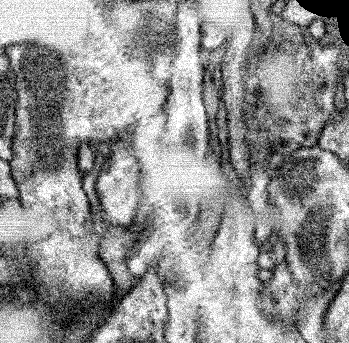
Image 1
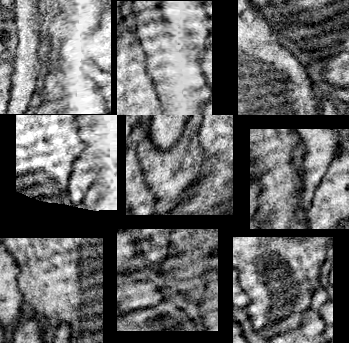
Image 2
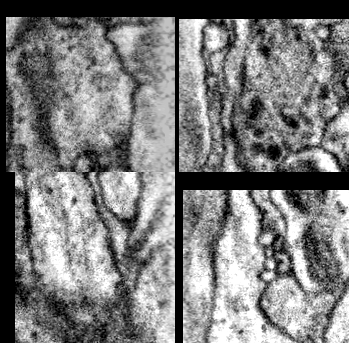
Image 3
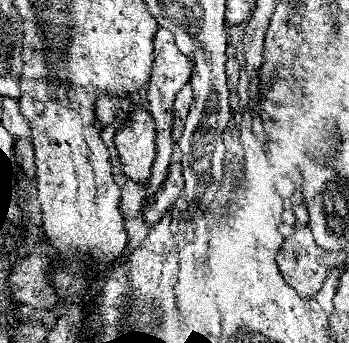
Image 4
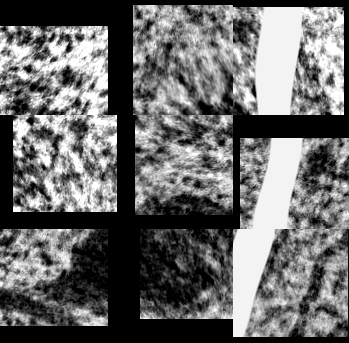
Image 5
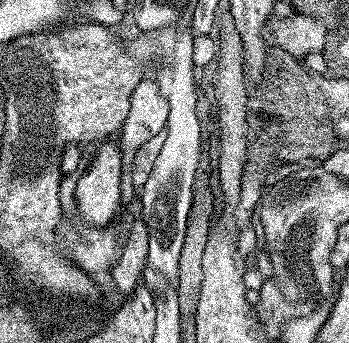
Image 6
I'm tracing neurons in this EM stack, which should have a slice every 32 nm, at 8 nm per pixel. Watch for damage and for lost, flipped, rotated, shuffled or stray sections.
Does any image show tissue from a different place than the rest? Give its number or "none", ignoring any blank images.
5

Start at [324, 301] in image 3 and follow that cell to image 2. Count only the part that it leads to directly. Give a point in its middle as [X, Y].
[306, 337]

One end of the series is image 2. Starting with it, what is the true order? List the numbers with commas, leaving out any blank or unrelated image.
2, 6, 1, 4, 3

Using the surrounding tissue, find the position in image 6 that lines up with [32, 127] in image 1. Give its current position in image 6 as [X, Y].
[22, 128]

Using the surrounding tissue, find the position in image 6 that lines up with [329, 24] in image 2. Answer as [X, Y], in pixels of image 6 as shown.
[42, 295]

